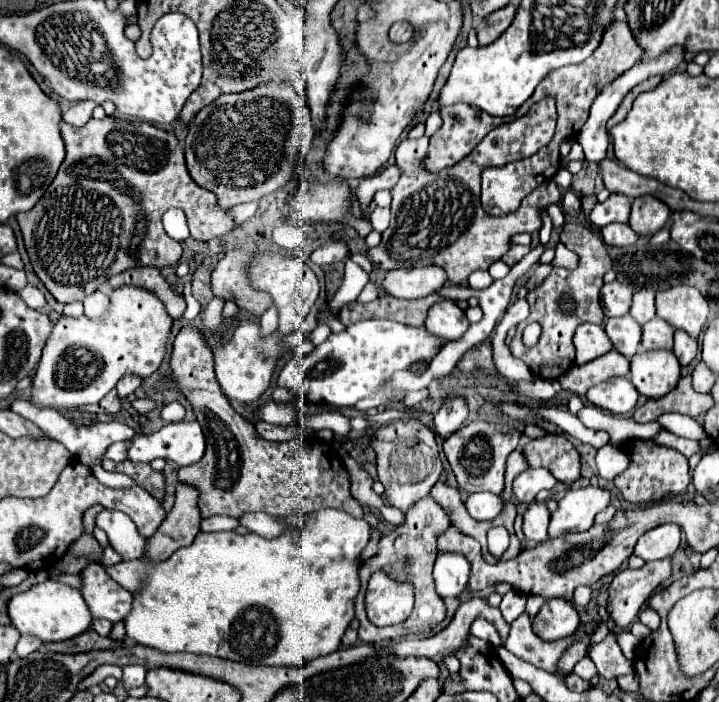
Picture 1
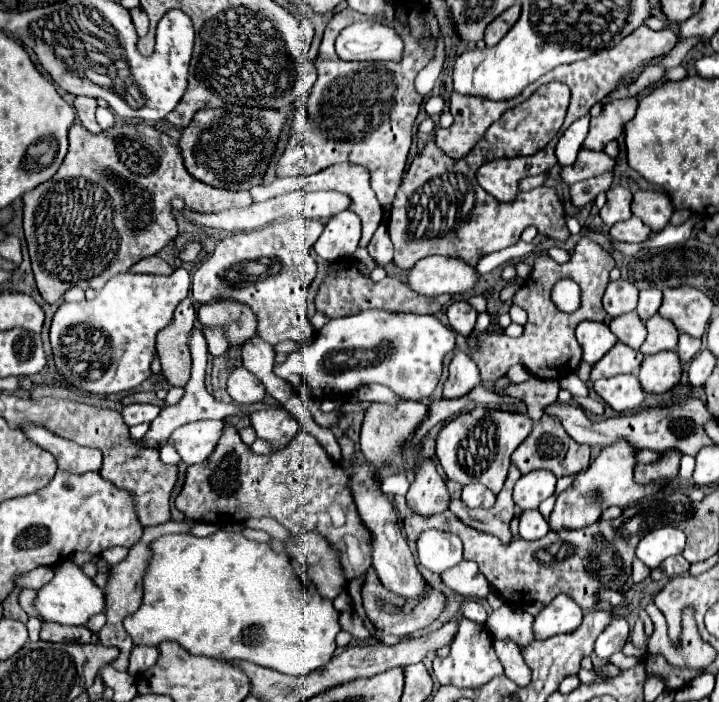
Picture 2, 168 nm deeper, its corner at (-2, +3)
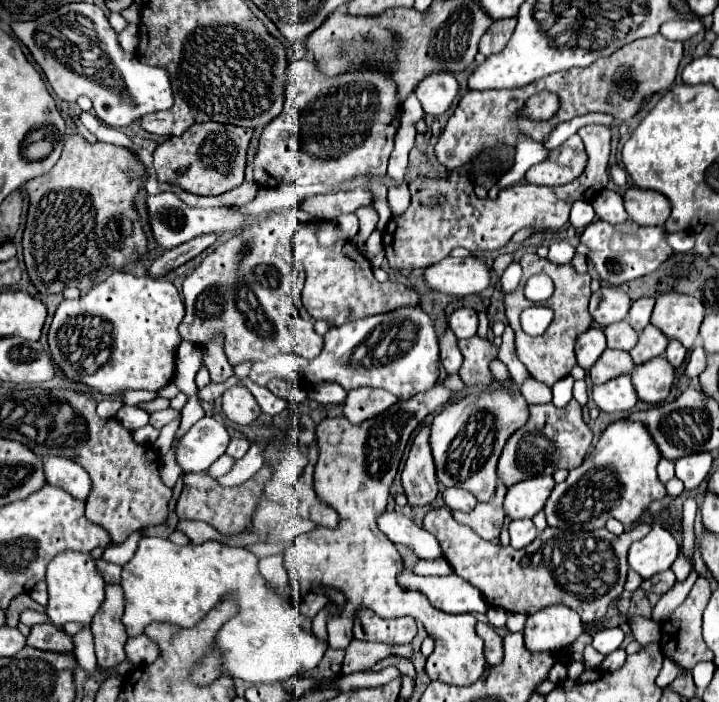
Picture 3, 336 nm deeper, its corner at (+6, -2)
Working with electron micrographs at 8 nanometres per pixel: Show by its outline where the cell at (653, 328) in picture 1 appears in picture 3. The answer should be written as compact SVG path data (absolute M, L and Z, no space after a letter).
M646 325L646 329L640 333L638 345L630 351L630 355L632 355L636 365L642 365L642 363L646 363L652 357L664 355L666 345L668 345L668 337L658 327Z

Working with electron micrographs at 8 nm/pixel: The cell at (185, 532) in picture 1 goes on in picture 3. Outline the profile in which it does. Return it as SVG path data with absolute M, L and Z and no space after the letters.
M106 583L104 603L100 605L98 613L92 619L96 657L102 669L116 667L126 659L124 643L128 635L122 625L122 615L124 615L124 591L118 583L116 585Z

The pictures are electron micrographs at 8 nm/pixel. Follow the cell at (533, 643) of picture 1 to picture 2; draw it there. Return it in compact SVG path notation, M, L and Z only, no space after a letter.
M500 606L498 610L492 612L486 626L488 626L490 634L494 634L496 640L510 638L518 646L524 646L534 640L533 621L534 617L528 612L514 612L508 606Z

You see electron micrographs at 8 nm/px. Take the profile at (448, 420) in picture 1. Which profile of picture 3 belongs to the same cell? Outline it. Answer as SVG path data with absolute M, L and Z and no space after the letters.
M446 329L444 335L440 337L440 359L442 359L442 365L448 375L456 375L462 367L462 353L460 353L460 349L456 345L456 337L452 335L450 329Z

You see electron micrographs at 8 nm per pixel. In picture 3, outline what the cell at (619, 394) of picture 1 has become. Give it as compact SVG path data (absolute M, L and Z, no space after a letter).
M628 375L616 377L614 381L608 381L602 385L596 385L592 389L592 397L594 397L594 403L598 405L598 409L606 411L606 413L630 411L638 401Z

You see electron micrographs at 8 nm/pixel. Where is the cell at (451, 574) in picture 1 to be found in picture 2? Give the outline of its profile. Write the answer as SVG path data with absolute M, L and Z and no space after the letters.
M424 530L416 540L416 548L418 562L436 574L442 574L462 560L460 538L450 532Z

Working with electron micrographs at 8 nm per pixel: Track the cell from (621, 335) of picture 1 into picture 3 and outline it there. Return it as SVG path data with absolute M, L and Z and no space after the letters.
M618 321L618 323L604 327L604 335L608 339L610 349L630 351L638 343L638 333L626 321Z

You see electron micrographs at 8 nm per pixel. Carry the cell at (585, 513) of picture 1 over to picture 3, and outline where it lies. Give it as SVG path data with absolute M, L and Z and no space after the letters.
M614 421L600 435L592 453L586 455L584 463L570 471L564 483L558 483L548 497L544 511L550 527L558 529L600 529L614 517L626 529L634 527L650 501L666 495L664 483L656 475L660 451L652 441L650 433L642 423Z

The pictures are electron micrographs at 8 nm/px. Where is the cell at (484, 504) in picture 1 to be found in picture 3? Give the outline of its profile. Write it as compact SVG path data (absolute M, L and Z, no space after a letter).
M450 487L442 493L444 503L448 505L448 509L458 509L458 511L472 511L476 507L476 497L472 493L468 493L466 489L460 487Z

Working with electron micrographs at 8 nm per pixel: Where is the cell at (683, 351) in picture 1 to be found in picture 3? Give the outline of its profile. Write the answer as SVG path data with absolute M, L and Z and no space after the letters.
M672 339L670 343L668 343L668 349L666 349L666 359L678 369L682 363L684 363L684 359L686 359L686 349L684 349L684 345L680 343L680 341L676 341L676 339Z

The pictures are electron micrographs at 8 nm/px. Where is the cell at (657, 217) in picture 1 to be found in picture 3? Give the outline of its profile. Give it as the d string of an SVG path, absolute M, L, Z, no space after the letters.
M638 187L624 191L624 207L638 225L664 225L670 215L670 201L664 195Z

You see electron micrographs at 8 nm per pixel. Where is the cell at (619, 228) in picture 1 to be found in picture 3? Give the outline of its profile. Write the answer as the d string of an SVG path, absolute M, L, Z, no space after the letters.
M600 219L592 221L584 229L580 243L592 249L590 259L600 273L600 279L608 285L622 285L636 277L648 275L672 255L672 249L664 239L664 227L640 227L632 221L626 221L622 225L610 225Z

